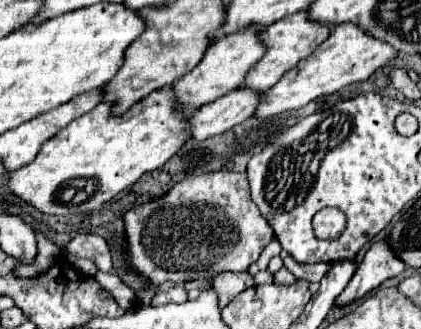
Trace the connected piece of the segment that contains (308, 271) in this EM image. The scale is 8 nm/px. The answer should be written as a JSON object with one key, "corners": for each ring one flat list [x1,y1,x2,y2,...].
{"corners":[[285,258,285,268,295,276,295,278,305,278,309,282,321,282,321,278,329,272,331,266,335,266,335,262,315,262,315,264,301,264,301,262,293,262,293,258]]}

